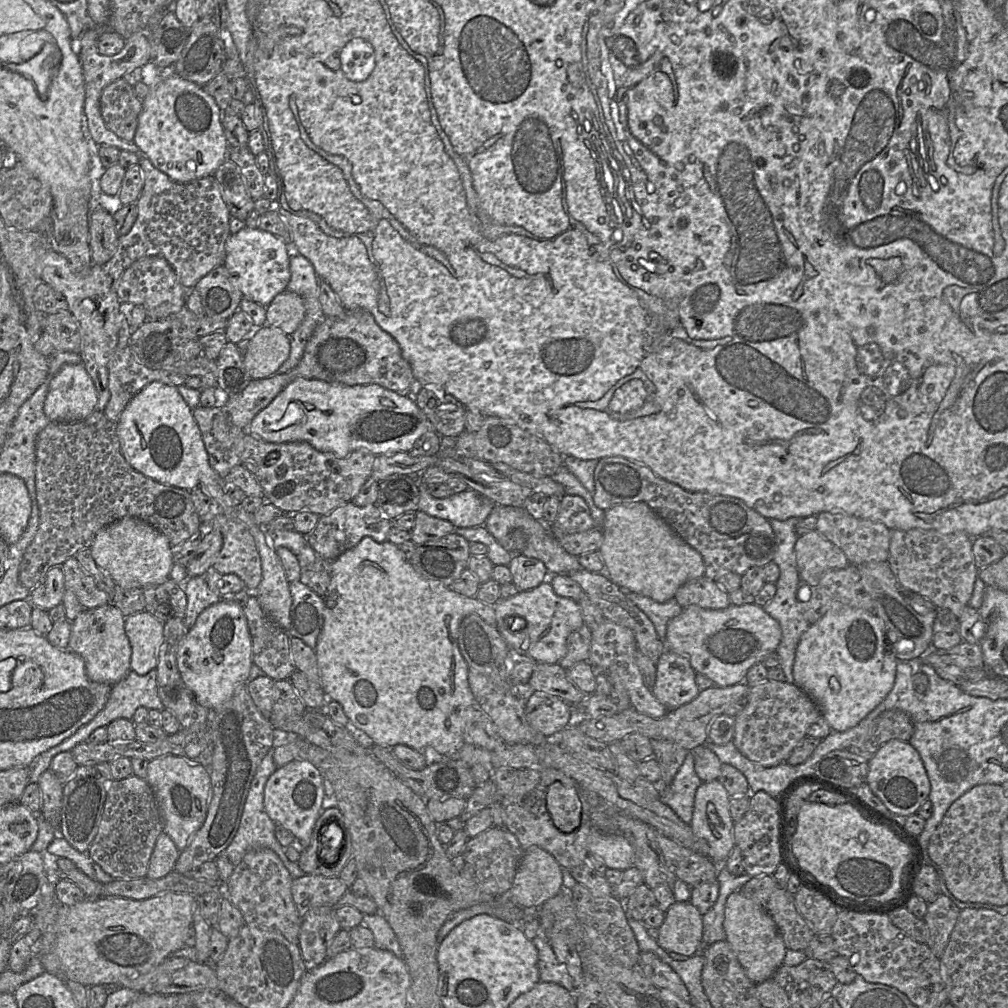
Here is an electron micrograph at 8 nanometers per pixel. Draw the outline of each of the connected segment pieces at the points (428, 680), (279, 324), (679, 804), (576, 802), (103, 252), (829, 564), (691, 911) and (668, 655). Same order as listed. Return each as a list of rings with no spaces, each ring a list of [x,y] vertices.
[[[369,536],[364,537],[356,546],[332,561],[330,575],[330,585],[323,597],[325,601],[324,625],[315,648],[325,695],[339,702],[352,723],[369,735],[377,745],[393,748],[401,744],[417,751],[423,751],[424,748],[431,746],[444,756],[454,755],[466,741],[466,710],[477,704],[469,687],[469,667],[458,646],[459,625],[467,615],[476,614],[487,624],[496,627],[494,605],[483,603],[476,597],[463,597],[438,581],[426,579],[414,569],[410,562],[406,561],[398,546],[388,540],[378,543]]]
[[[285,290],[266,306],[266,325],[291,335],[303,321],[304,315],[305,305],[302,298]]]
[[[688,752],[673,781],[666,788],[661,788],[660,800],[668,805],[683,822],[690,824],[695,793],[701,783],[694,769],[693,753]]]
[[[559,781],[552,783],[547,790],[546,805],[554,825],[560,831],[570,833],[579,827],[582,803],[576,787]]]
[[[99,206],[89,214],[89,246],[93,264],[109,261],[117,249],[119,235],[111,214]]]
[[[816,530],[798,536],[794,550],[800,581],[808,585],[816,585],[827,571],[850,564],[844,552]]]
[[[675,902],[665,912],[657,943],[666,952],[691,957],[703,946],[703,923],[699,910],[687,902]]]
[[[665,650],[656,663],[656,682],[651,691],[668,711],[672,711],[699,694],[695,677],[696,671],[686,658]]]

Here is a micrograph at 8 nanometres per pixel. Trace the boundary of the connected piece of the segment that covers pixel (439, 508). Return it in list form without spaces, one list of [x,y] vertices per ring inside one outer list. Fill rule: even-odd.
[[[422,482],[420,486],[418,509],[449,521],[456,528],[484,525],[495,505],[492,500],[472,489],[447,498],[435,498],[427,492],[426,484]]]

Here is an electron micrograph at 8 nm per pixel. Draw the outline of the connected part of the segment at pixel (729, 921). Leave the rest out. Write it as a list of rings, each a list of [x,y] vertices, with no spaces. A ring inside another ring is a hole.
[[[735,891],[727,898],[723,928],[725,940],[736,954],[747,977],[755,984],[767,980],[783,965],[787,948],[776,923],[761,905],[741,891]]]

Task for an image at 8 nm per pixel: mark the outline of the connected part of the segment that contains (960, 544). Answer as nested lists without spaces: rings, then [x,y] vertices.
[[[913,528],[892,530],[888,563],[899,583],[906,589],[920,594],[938,609],[948,609],[957,618],[967,605],[978,577],[972,552],[973,538],[962,532],[943,533],[936,529]]]

